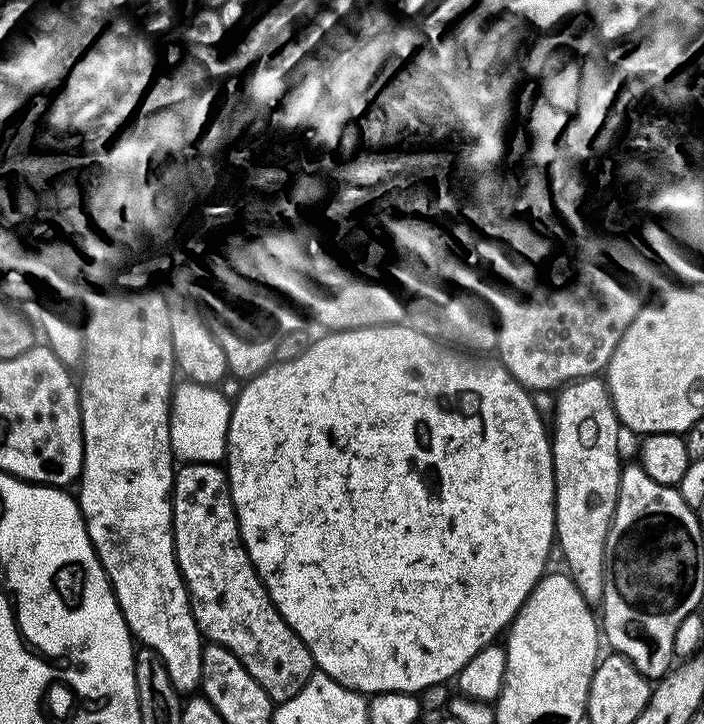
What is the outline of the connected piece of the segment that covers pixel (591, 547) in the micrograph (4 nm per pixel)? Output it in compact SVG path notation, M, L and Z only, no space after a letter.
M596 376L574 380L559 389L556 400L556 417L550 420L552 442L552 469L556 475L556 539L558 552L568 563L567 575L589 601L599 601L604 594L604 574L608 558L608 535L620 497L620 432L622 425L612 405L607 383Z

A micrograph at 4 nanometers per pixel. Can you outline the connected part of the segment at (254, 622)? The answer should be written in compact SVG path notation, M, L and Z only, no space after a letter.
M181 463L175 469L172 478L172 541L176 547L176 561L180 567L184 585L188 588L189 597L195 601L192 617L195 618L196 625L200 628L203 639L214 644L220 644L226 650L233 652L242 662L242 666L246 666L248 673L267 690L268 696L273 702L294 698L294 694L298 694L302 690L302 686L306 686L314 675L312 655L307 646L302 642L302 638L298 638L298 634L294 634L294 630L284 621L282 614L278 614L278 610L274 606L266 586L258 578L258 574L246 554L244 543L240 537L240 527L236 521L236 511L232 505L232 495L228 492L228 473L219 463Z

